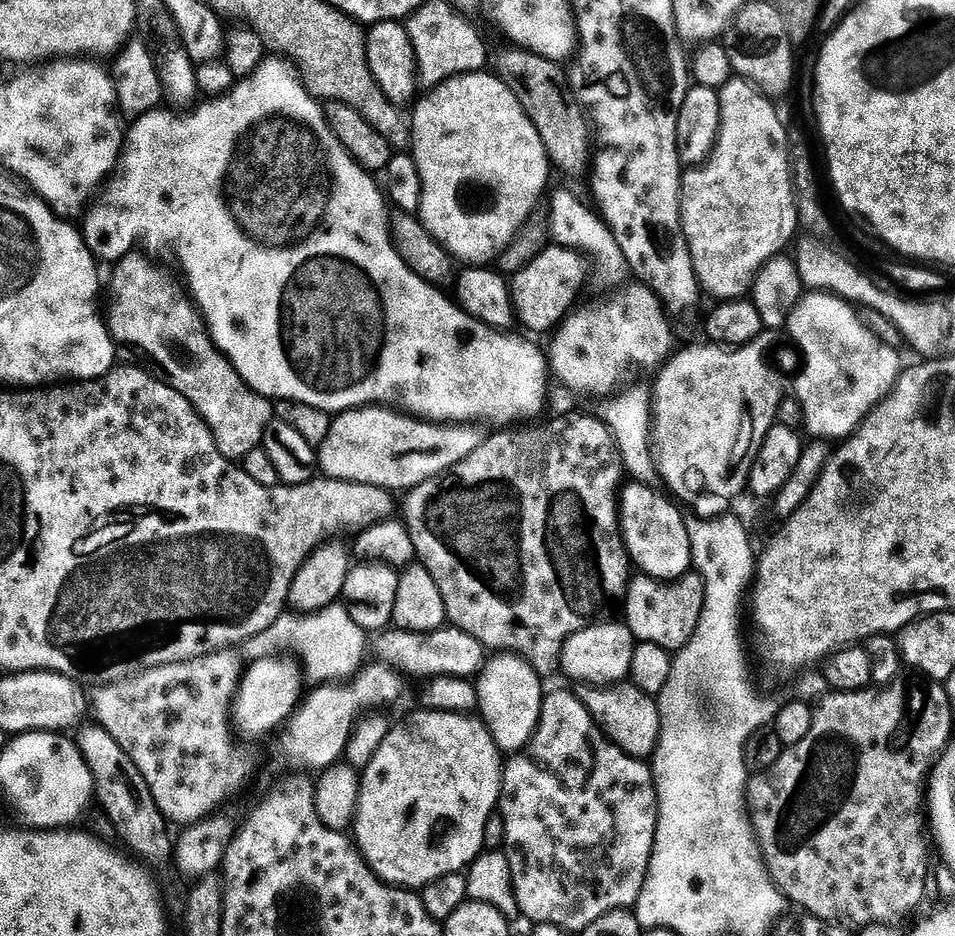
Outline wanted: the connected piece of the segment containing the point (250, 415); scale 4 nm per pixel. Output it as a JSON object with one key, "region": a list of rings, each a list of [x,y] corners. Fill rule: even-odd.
{"region":[[[127,256],[115,265],[117,268],[112,276],[112,305],[106,308],[106,323],[112,339],[119,344],[123,355],[125,352],[126,355],[133,356],[136,359],[133,361],[138,362],[144,371],[156,376],[163,384],[169,384],[192,403],[226,459],[243,462],[255,448],[262,445],[263,432],[274,419],[273,401],[267,396],[260,396],[241,378],[236,367],[216,347],[216,343],[208,335],[204,317],[191,303],[186,304],[142,257]]]}

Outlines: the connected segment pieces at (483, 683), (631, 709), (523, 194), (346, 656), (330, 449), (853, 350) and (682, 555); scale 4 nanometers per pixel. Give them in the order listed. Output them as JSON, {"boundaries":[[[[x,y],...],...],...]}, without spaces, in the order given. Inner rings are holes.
{"boundaries":[[[[511,654],[493,655],[487,661],[484,671],[479,673],[475,681],[480,699],[478,716],[488,727],[488,733],[494,738],[501,753],[519,754],[532,740],[546,695],[546,688],[540,684],[543,684],[541,676],[526,661]]],[[[631,682],[611,686],[580,684],[575,695],[592,715],[600,731],[628,756],[647,761],[660,745],[660,706],[655,695],[644,693]]],[[[488,70],[467,72],[464,76],[455,76],[442,82],[437,88],[421,95],[412,110],[413,112],[410,112],[410,131],[412,134],[410,154],[416,160],[418,174],[422,174],[422,206],[418,213],[419,220],[426,226],[426,230],[430,230],[430,234],[435,240],[457,261],[468,260],[464,262],[472,266],[483,265],[485,262],[490,262],[488,261],[490,259],[493,261],[499,257],[502,249],[512,241],[514,234],[518,234],[518,230],[524,225],[526,218],[537,211],[539,204],[536,203],[539,202],[540,195],[543,194],[544,187],[548,184],[548,168],[550,169],[548,151],[538,134],[538,130],[534,130],[534,122],[530,122],[526,110],[522,110],[518,98],[514,98],[510,86],[503,84],[497,76],[493,76]]],[[[334,603],[320,612],[285,614],[277,619],[280,628],[292,628],[292,632],[288,632],[288,644],[292,644],[292,654],[300,656],[301,662],[304,663],[302,676],[307,683],[309,680],[309,685],[323,686],[329,682],[340,682],[345,678],[351,678],[365,663],[366,634],[360,629],[358,622],[350,618],[347,607]]],[[[365,406],[339,413],[332,421],[326,440],[318,448],[317,463],[321,473],[327,479],[374,485],[391,492],[396,488],[407,490],[462,462],[462,458],[474,454],[486,439],[486,432],[472,422],[433,422],[399,411],[386,410],[384,406]]],[[[812,290],[808,293],[812,304],[805,304],[801,299],[796,307],[800,309],[800,320],[804,320],[804,324],[808,324],[804,308],[816,308],[816,336],[812,336],[812,357],[802,360],[803,366],[808,368],[802,369],[796,376],[794,397],[800,404],[803,427],[808,427],[812,438],[840,442],[851,436],[868,413],[892,391],[902,371],[901,353],[868,330],[849,301],[840,303],[844,312],[832,312],[832,308],[824,308],[824,312],[820,312],[820,304],[836,304],[840,297],[824,300],[822,291]]],[[[628,482],[619,489],[620,534],[631,563],[635,567],[637,564],[640,567],[637,569],[643,575],[656,580],[676,580],[680,576],[687,576],[693,567],[686,516],[679,512],[681,509],[663,491],[655,492],[652,487],[648,482]]]]}

